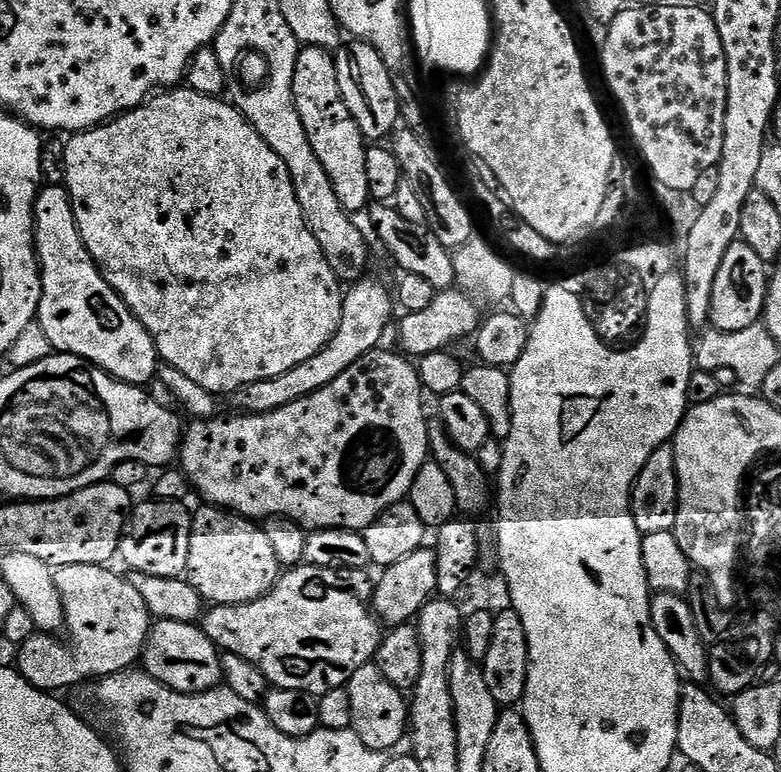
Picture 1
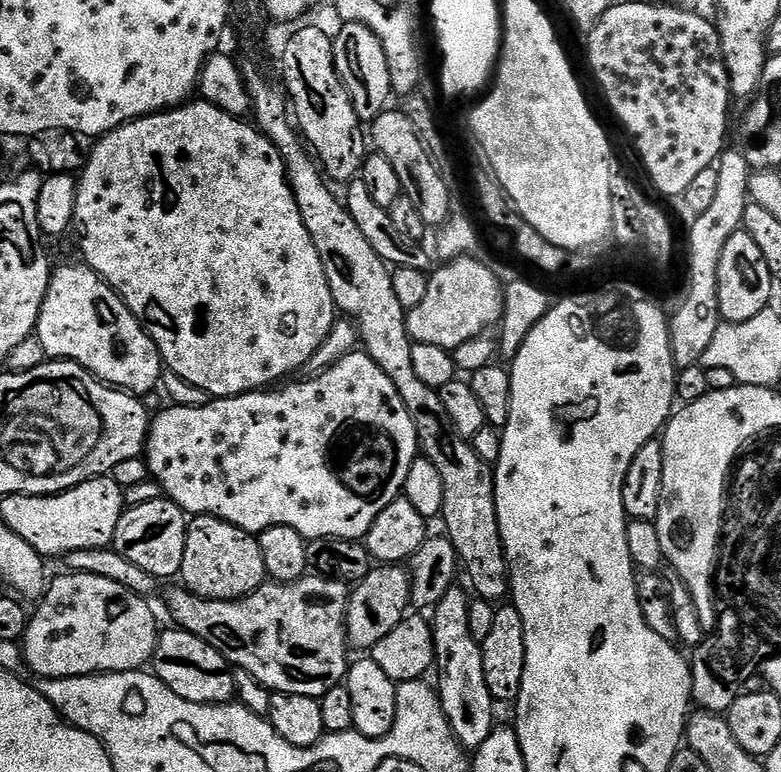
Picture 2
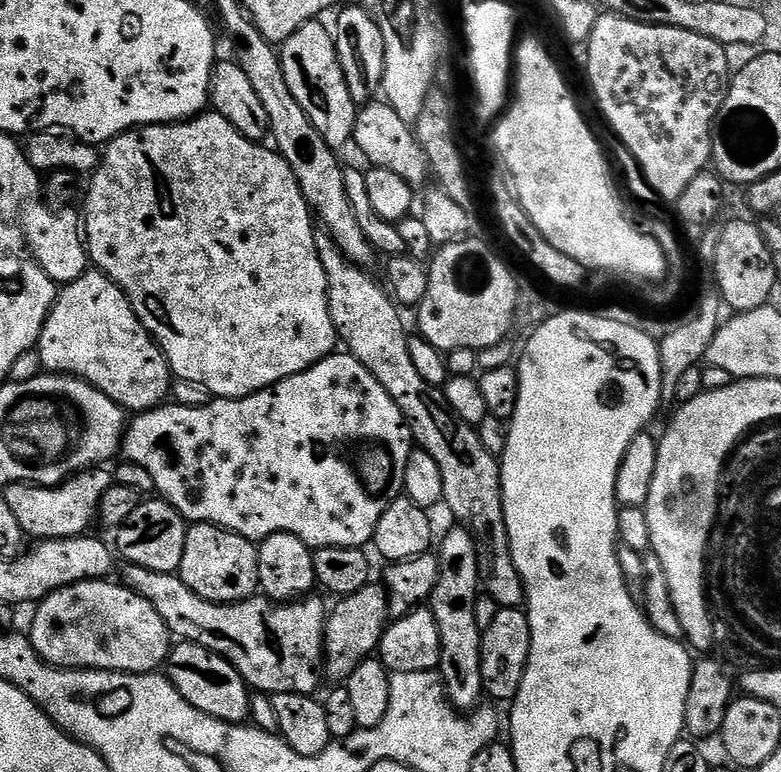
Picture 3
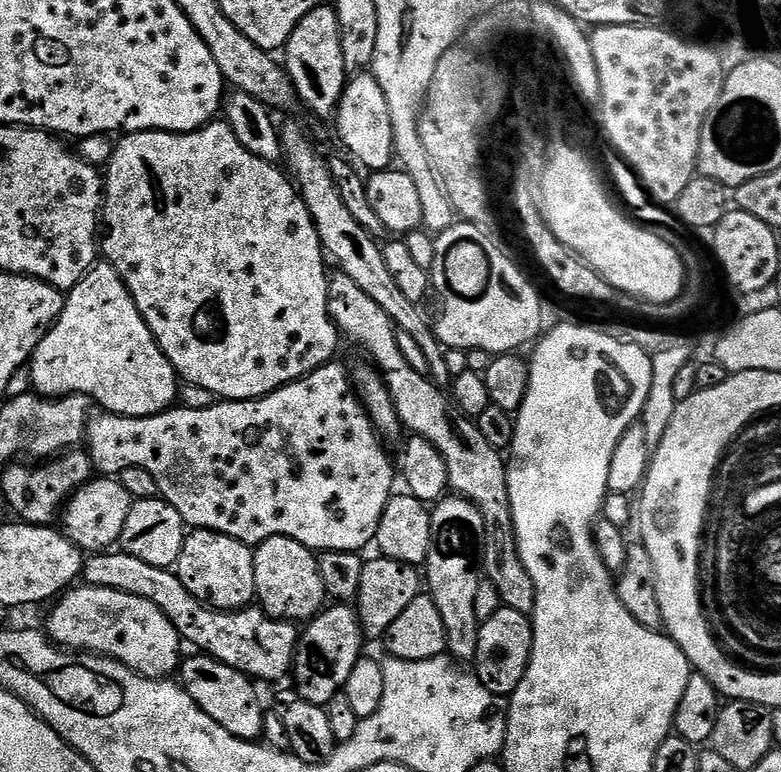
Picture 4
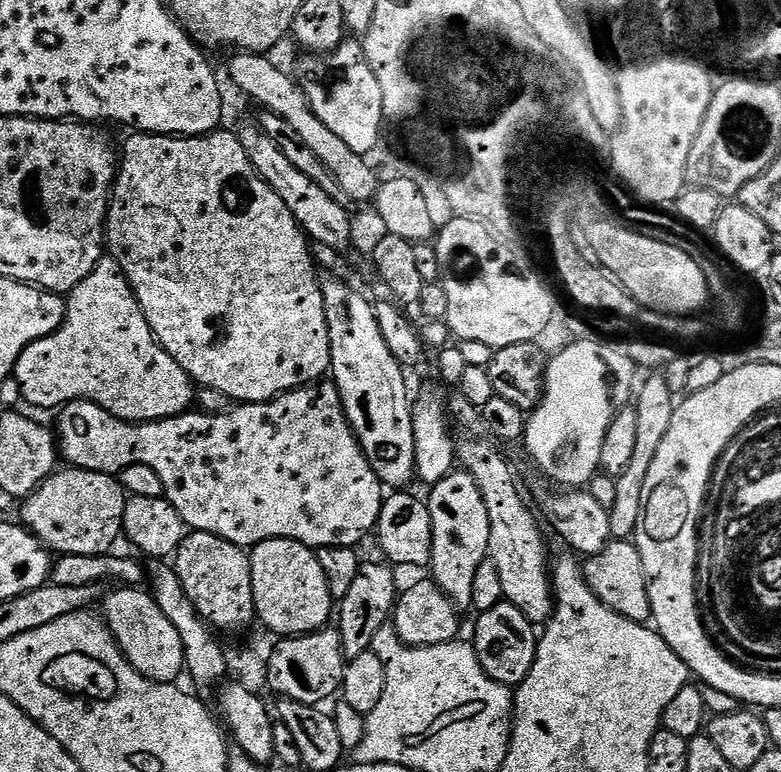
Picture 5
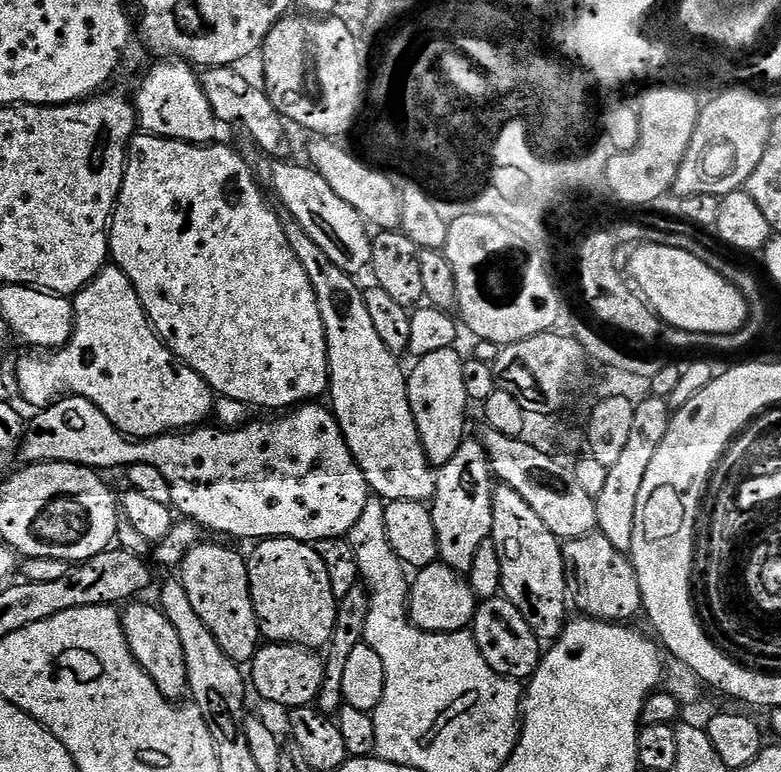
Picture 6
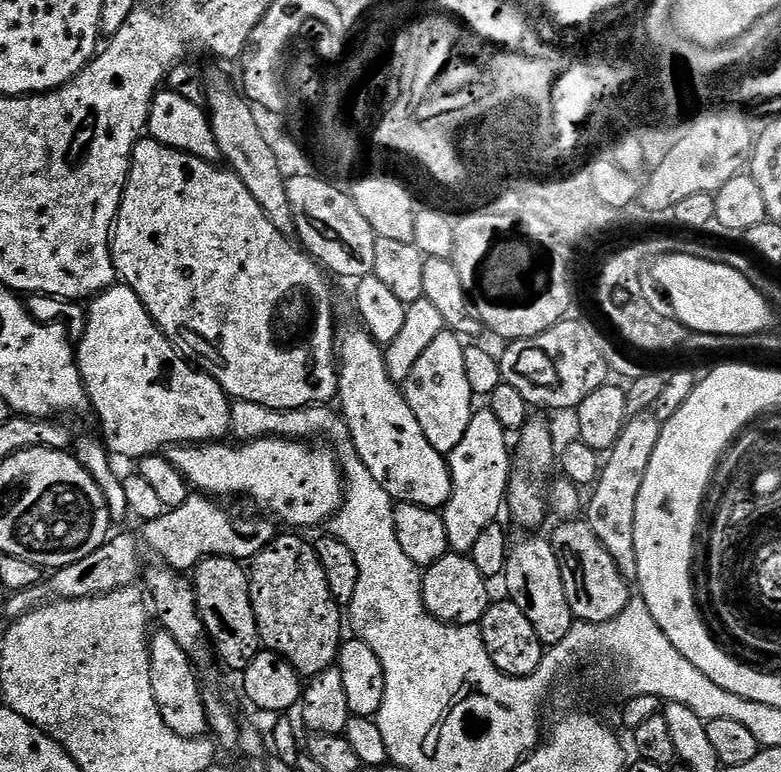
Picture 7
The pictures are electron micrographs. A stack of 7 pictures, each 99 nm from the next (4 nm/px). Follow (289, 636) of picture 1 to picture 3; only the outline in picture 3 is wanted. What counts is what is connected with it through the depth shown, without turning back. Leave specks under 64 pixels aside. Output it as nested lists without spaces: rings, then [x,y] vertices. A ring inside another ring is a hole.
[[[125,563],[122,583],[131,592],[137,592],[166,622],[169,633],[177,641],[188,641],[204,647],[214,654],[230,661],[249,689],[275,694],[293,692],[294,694],[313,695],[322,680],[321,664],[324,658],[324,624],[328,620],[329,605],[323,604],[316,594],[309,594],[291,602],[273,602],[257,594],[237,604],[215,604],[206,598],[198,598],[190,586],[180,581],[179,575],[158,570],[146,570],[146,566]]]

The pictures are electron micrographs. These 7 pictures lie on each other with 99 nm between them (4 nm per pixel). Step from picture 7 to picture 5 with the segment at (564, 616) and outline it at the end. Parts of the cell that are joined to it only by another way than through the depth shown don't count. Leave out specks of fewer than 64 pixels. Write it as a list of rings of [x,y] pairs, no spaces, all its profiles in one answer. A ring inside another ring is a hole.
[[[461,439],[458,444],[458,460],[463,471],[470,473],[474,482],[478,482],[482,502],[486,502],[486,514],[490,514],[488,555],[498,566],[504,600],[518,606],[518,610],[526,614],[533,626],[544,626],[552,619],[552,612],[556,608],[548,548],[544,545],[544,536],[540,533],[539,522],[536,521],[537,513],[528,509],[507,458],[495,447],[499,448],[489,439]]]

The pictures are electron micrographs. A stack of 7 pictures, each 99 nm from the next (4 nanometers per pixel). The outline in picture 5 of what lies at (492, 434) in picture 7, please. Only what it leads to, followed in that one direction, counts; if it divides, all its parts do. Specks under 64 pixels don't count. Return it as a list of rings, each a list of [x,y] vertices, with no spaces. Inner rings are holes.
[[[454,470],[442,482],[431,485],[426,503],[432,523],[431,579],[454,602],[457,610],[472,608],[474,574],[484,560],[489,559],[490,514],[486,514],[486,502],[478,490],[478,482],[468,472]]]

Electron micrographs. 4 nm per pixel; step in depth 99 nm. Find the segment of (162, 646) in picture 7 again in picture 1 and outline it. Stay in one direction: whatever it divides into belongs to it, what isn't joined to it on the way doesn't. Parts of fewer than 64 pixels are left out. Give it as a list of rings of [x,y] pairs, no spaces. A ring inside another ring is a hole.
[[[83,564],[82,566],[62,566],[54,571],[54,582],[58,586],[58,594],[62,594],[62,606],[64,607],[64,622],[66,636],[72,639],[72,645],[67,648],[59,644],[57,637],[52,634],[37,634],[31,636],[25,644],[19,645],[14,661],[15,667],[21,676],[26,678],[38,690],[53,694],[63,693],[63,688],[72,688],[91,676],[103,678],[112,676],[115,672],[127,672],[133,667],[132,664],[141,659],[148,634],[154,624],[153,617],[148,615],[148,607],[134,590],[131,579],[119,576],[111,572],[111,567],[103,564]]]

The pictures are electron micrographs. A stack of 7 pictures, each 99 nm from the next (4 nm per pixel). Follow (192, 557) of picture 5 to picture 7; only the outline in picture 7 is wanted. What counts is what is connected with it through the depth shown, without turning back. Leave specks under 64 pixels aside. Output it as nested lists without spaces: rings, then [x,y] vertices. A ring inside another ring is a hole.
[[[210,556],[201,560],[194,569],[194,587],[196,590],[196,609],[212,641],[212,651],[217,661],[221,660],[236,674],[243,673],[260,651],[258,622],[254,618],[254,606],[250,598],[250,576],[245,565],[238,560]]]

